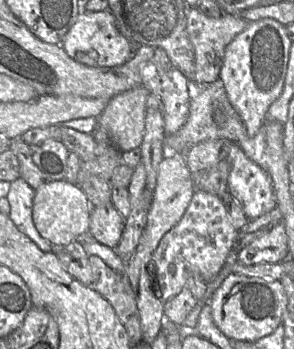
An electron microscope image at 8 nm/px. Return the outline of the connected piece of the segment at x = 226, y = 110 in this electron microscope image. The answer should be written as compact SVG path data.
M221 78L211 83L188 82L189 116L184 126L172 135L166 135L164 140L164 157L166 152L185 154L192 146L207 140L226 138L237 143L245 154L254 162L264 167L264 154L266 148L264 126L256 135L250 137L246 127L230 103Z

